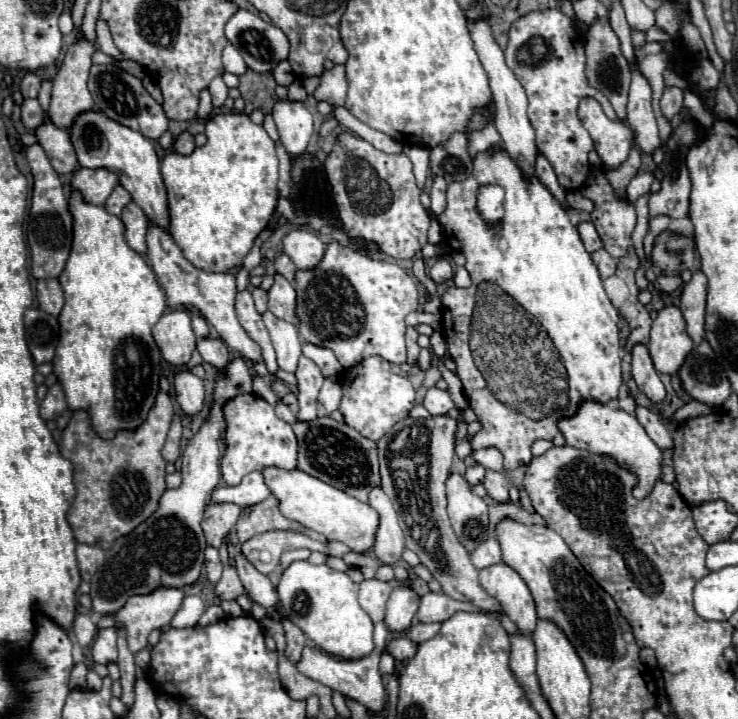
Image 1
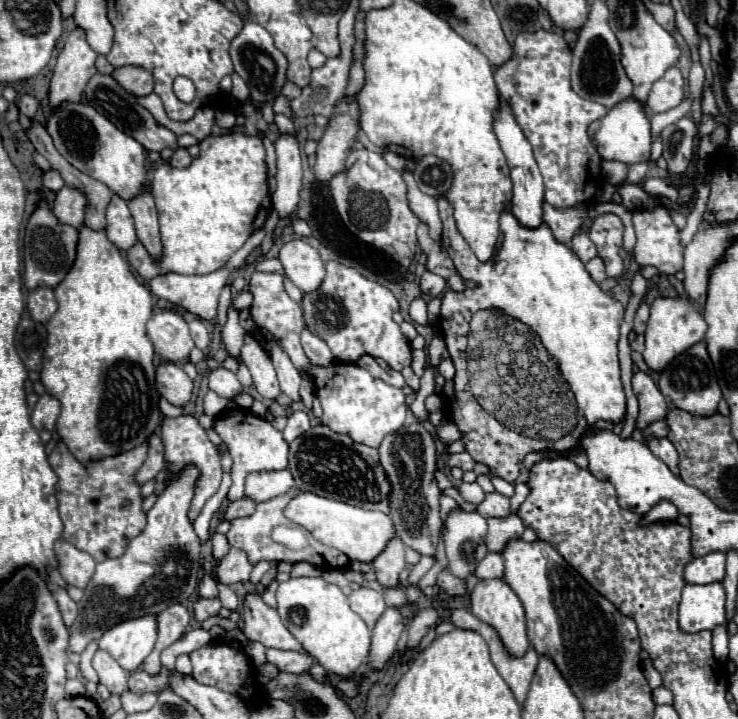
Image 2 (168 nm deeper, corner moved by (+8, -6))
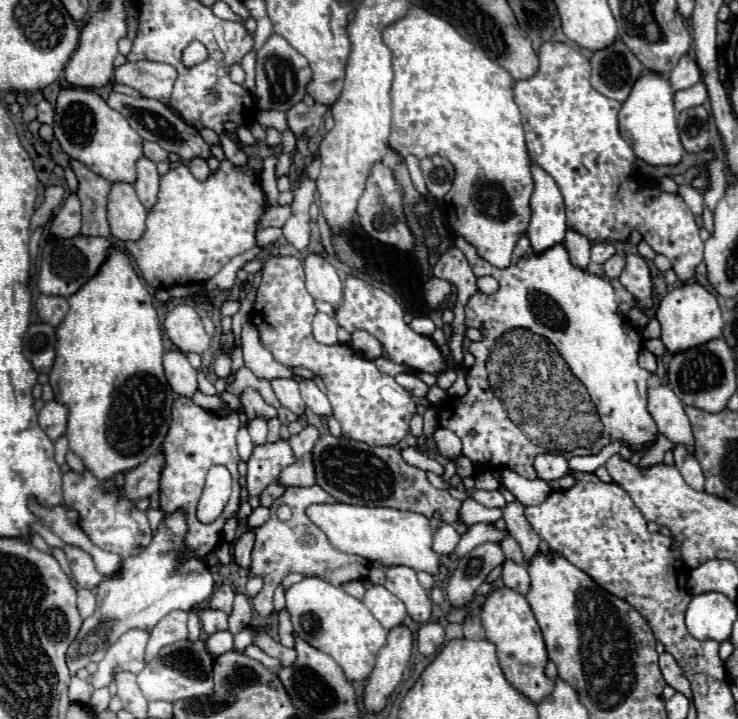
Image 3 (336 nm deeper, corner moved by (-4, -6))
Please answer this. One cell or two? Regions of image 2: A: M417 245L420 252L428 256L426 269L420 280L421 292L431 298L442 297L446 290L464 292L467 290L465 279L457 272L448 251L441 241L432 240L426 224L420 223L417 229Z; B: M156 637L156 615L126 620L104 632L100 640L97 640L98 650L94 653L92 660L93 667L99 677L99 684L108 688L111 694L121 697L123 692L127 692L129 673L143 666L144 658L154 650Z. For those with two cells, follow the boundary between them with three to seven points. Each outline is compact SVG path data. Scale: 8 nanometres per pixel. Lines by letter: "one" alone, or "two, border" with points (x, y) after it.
A: two, border (427, 271), (429, 270), (439, 275), (445, 281), (448, 289)
B: two, border (98, 649), (103, 649), (128, 673)

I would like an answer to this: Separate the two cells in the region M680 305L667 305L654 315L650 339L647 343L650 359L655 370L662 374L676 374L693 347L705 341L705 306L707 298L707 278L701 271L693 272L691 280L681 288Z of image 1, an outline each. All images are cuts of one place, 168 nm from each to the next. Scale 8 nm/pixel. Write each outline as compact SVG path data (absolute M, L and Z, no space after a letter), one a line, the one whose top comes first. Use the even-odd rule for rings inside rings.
M701 270L693 272L691 280L682 286L681 292L679 310L684 317L688 336L698 346L705 341L706 275Z
M667 305L654 315L650 339L647 343L655 370L662 374L676 374L695 344L686 332L681 310Z

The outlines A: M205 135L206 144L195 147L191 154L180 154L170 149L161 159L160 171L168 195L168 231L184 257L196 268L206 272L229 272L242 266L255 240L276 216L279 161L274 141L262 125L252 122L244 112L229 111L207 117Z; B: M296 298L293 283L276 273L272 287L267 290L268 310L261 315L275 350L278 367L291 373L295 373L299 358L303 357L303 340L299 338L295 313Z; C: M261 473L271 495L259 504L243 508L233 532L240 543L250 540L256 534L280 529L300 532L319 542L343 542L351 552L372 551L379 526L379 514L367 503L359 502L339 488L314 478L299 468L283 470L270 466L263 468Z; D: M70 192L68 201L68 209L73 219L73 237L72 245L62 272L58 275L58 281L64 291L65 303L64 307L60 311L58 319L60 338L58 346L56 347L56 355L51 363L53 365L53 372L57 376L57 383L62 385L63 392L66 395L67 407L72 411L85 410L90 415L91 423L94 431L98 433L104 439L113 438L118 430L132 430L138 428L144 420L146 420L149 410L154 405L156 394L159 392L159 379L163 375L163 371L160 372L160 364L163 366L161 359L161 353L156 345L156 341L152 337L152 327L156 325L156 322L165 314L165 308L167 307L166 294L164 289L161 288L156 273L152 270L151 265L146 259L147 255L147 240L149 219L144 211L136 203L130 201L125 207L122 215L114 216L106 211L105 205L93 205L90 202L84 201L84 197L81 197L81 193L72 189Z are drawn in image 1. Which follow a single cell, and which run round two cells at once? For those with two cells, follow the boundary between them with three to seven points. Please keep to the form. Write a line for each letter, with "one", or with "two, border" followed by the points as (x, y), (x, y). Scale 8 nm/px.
A: one
B: two, border (268, 310), (277, 317), (293, 322), (296, 325)
C: two, border (270, 495), (276, 500), (278, 510), (285, 517), (318, 531), (327, 540)
D: two, border (120, 217), (124, 226), (125, 241), (135, 251), (145, 256)

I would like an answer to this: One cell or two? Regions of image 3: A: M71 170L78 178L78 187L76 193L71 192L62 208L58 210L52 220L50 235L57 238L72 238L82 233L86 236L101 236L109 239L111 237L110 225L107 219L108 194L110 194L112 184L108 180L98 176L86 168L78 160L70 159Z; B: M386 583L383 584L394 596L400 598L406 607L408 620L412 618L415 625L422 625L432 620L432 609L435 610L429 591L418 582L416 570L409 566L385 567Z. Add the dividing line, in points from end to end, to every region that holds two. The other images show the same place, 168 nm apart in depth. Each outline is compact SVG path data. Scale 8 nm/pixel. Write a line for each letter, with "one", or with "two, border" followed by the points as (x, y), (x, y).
A: two, border (76, 193), (81, 205), (81, 232)
B: one

